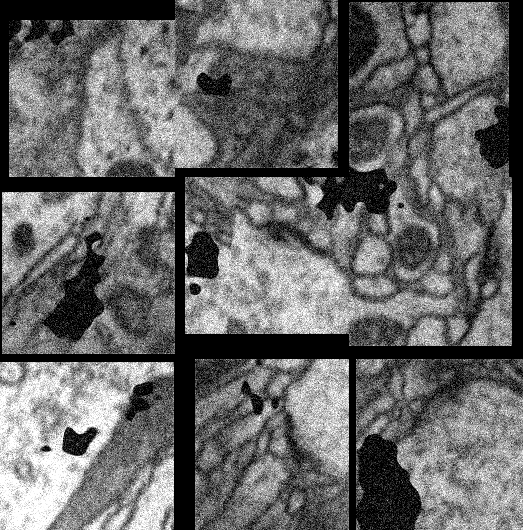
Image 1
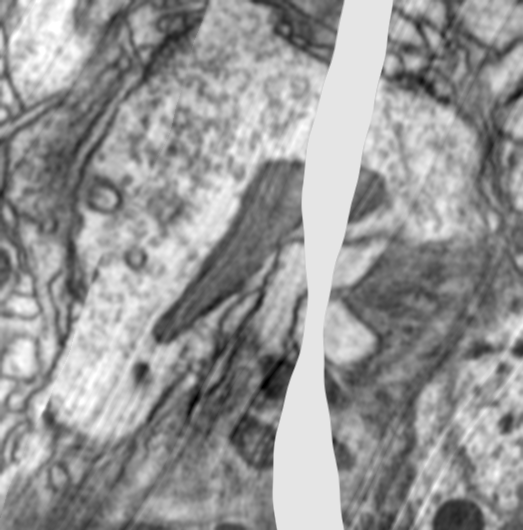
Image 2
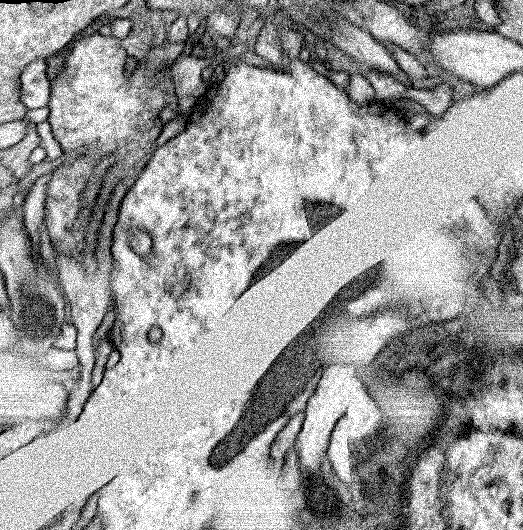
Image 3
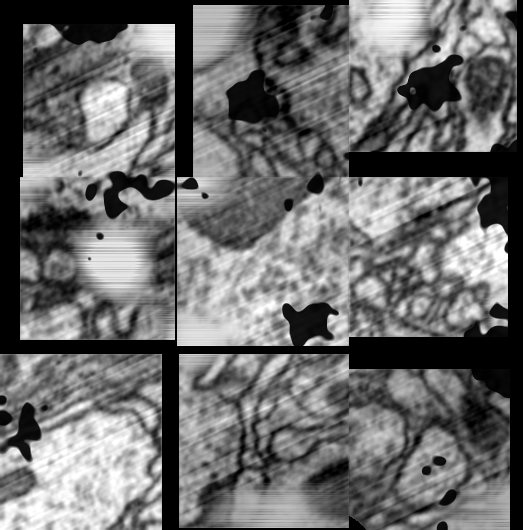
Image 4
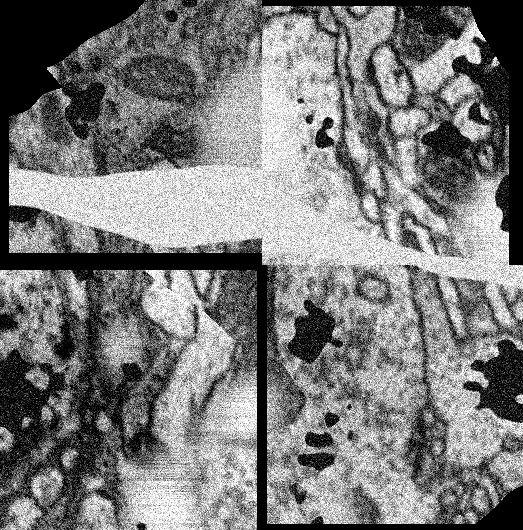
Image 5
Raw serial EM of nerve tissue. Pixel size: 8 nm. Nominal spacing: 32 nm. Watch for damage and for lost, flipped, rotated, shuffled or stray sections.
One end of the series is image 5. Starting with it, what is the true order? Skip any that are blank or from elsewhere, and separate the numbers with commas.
5, 4, 3, 2, 1

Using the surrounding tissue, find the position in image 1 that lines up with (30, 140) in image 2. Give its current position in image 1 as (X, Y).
(456, 128)

